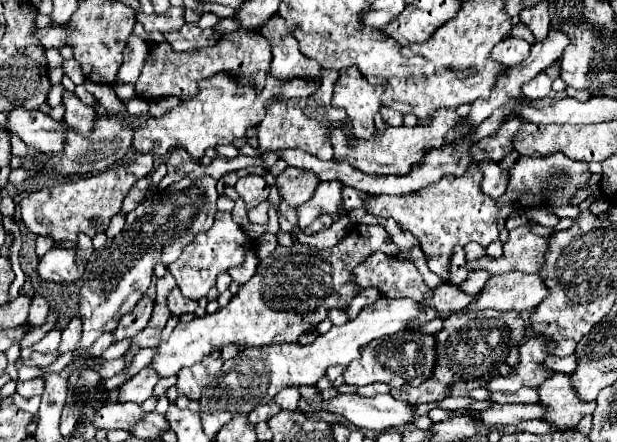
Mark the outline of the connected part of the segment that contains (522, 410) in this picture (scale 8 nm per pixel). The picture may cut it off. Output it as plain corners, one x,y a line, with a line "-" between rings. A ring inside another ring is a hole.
505,403
505,405
493,405
487,411
481,411
475,419
483,421
485,425
505,425
505,423
517,425
519,421
525,421
525,419
541,419
541,415
547,409
549,407
537,407
537,403
531,403
531,405

